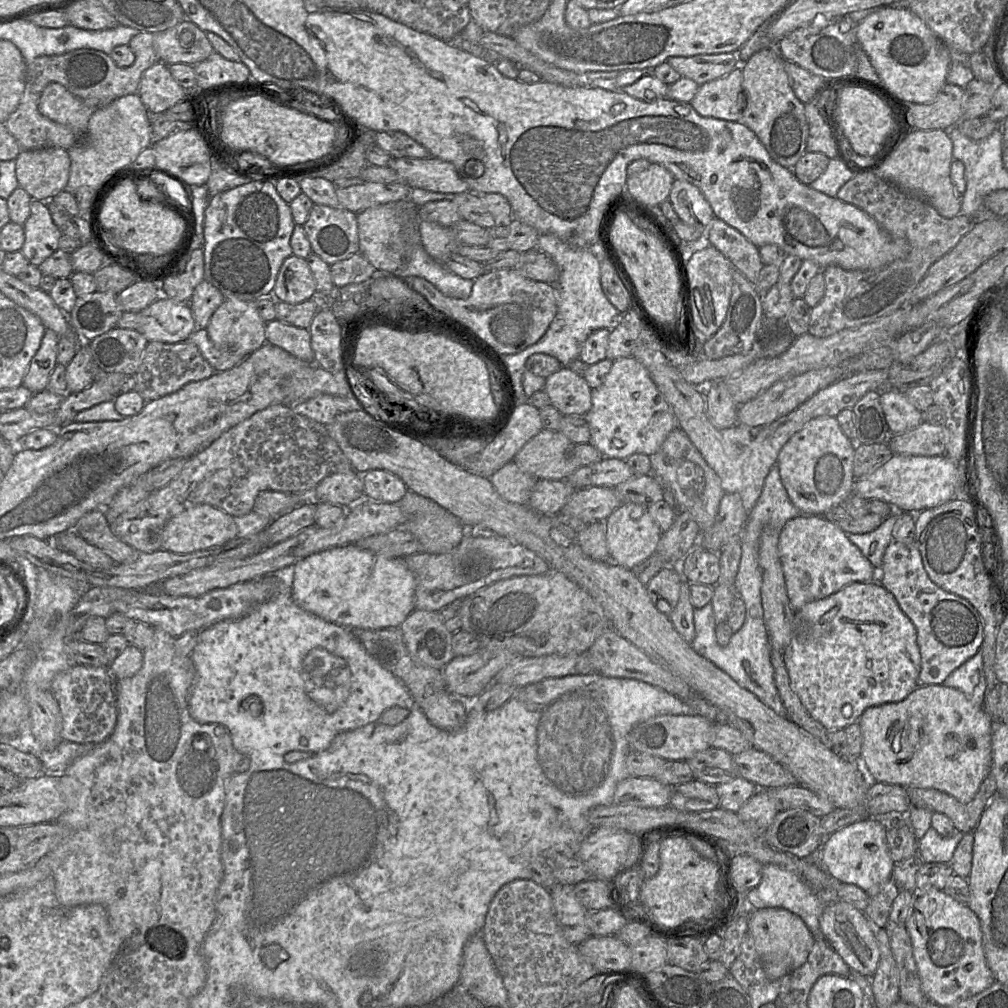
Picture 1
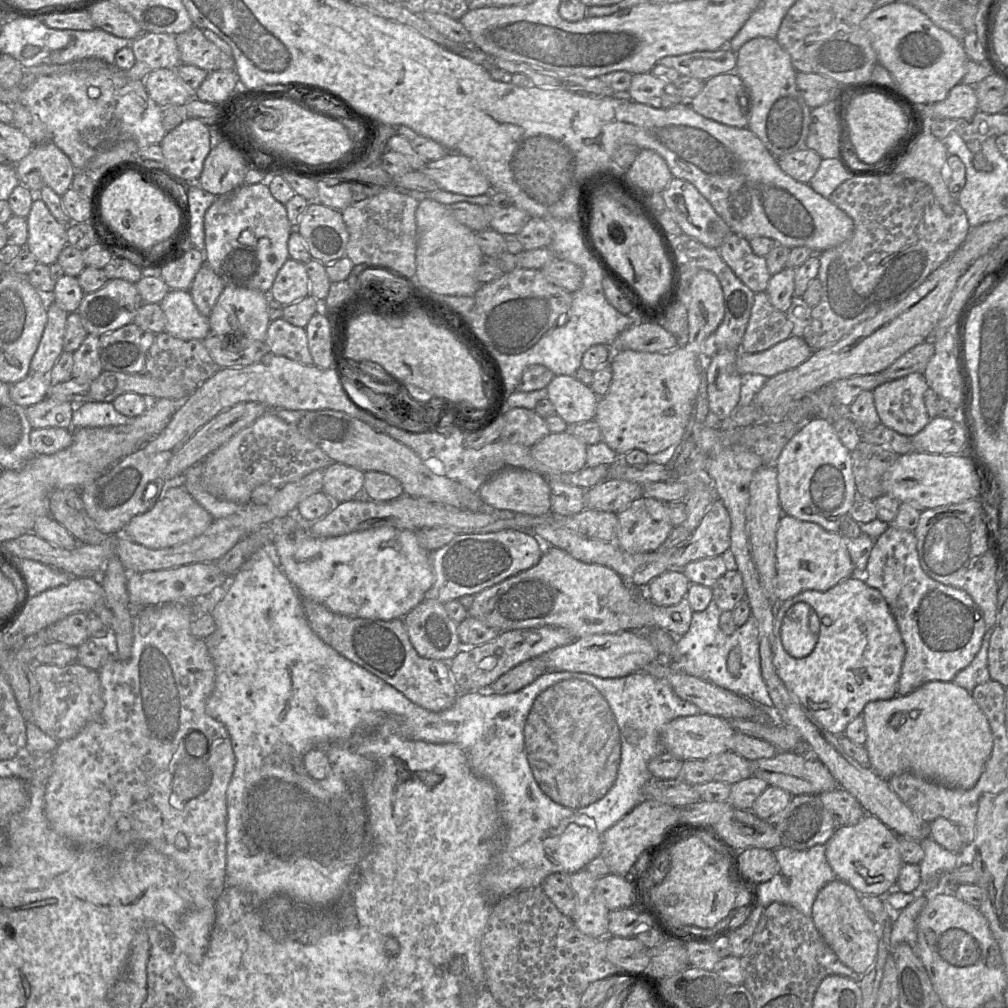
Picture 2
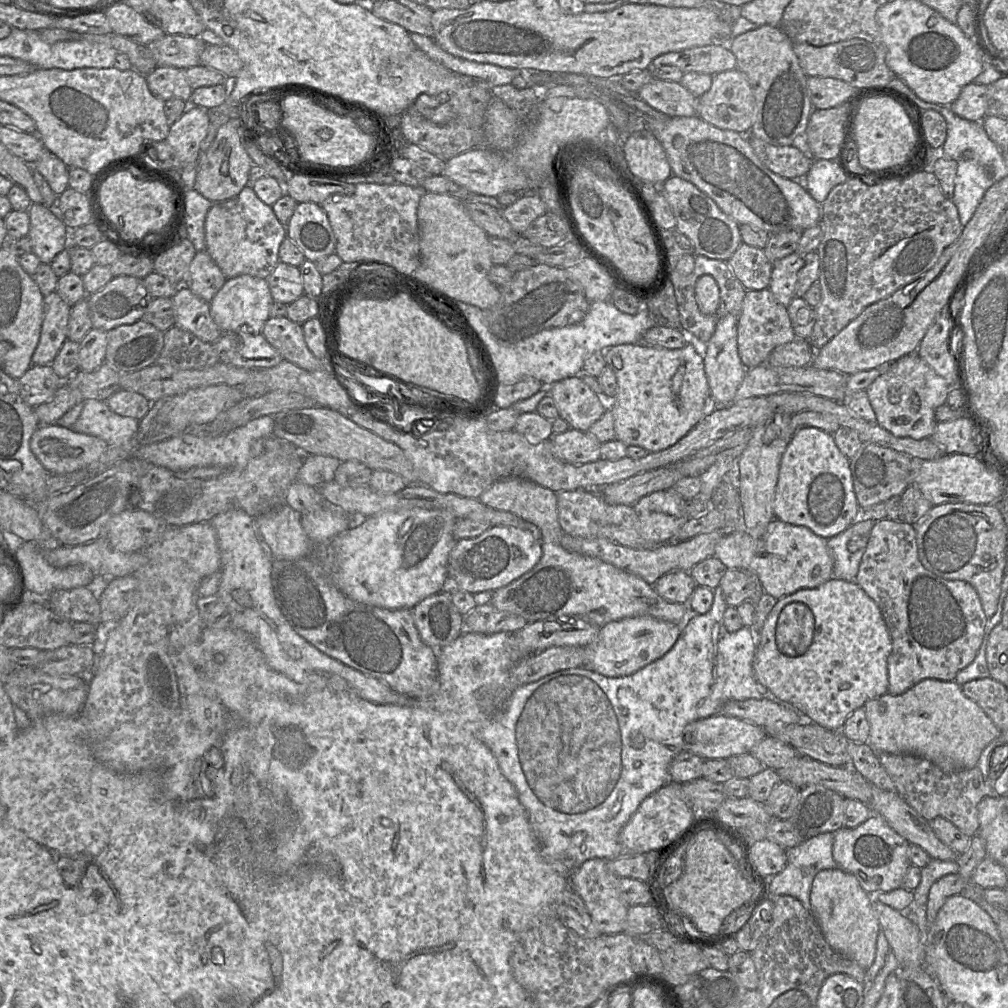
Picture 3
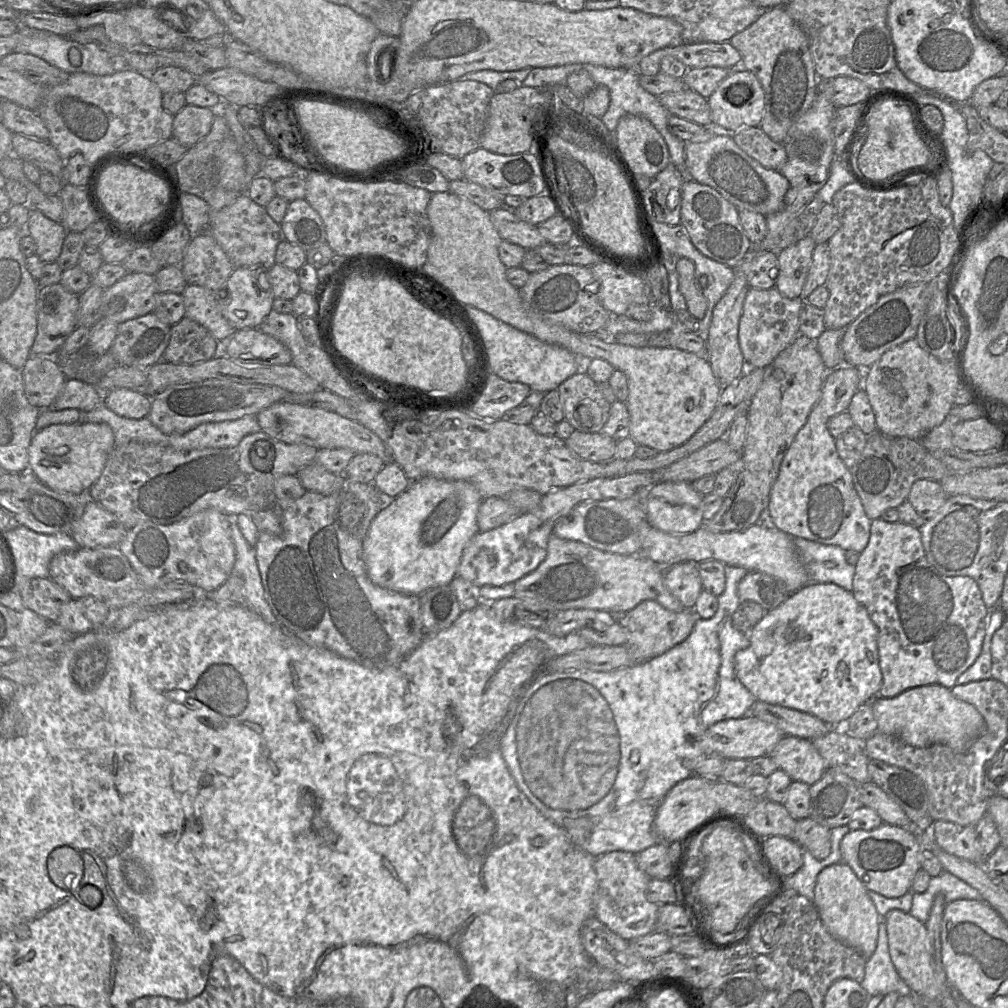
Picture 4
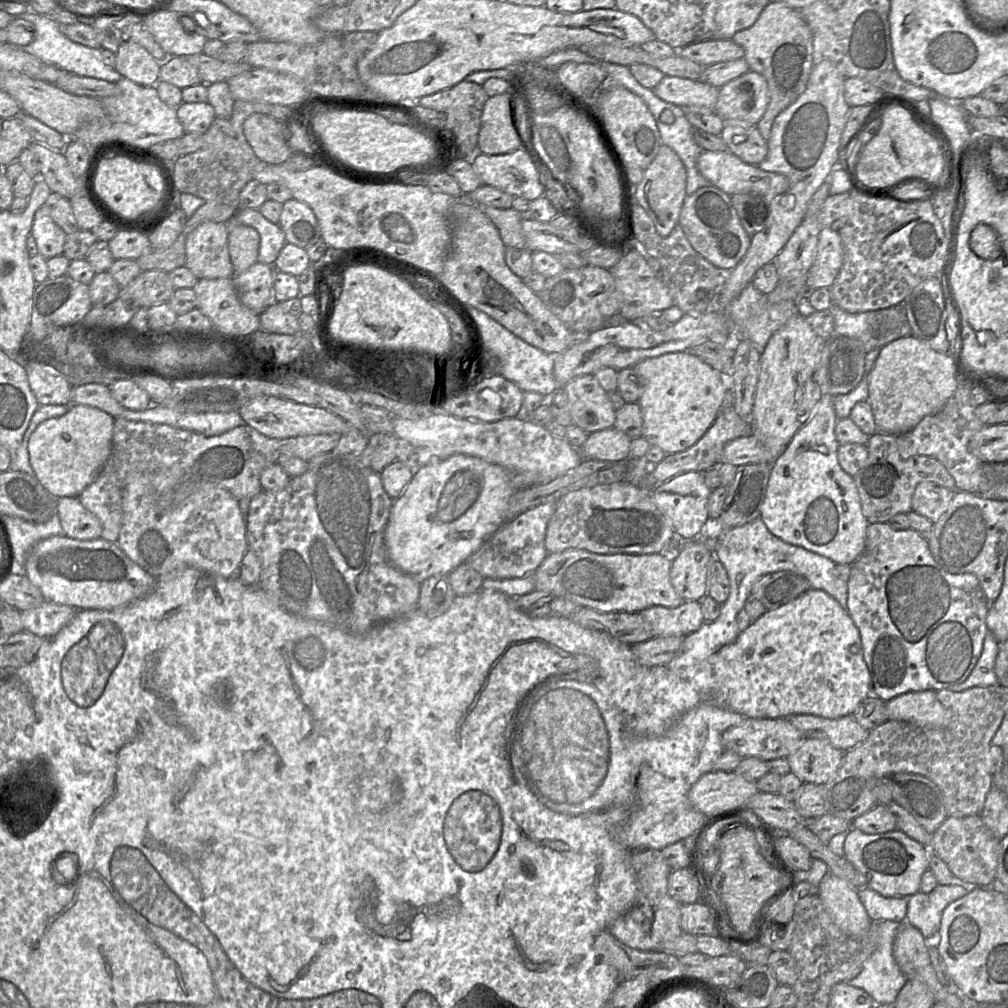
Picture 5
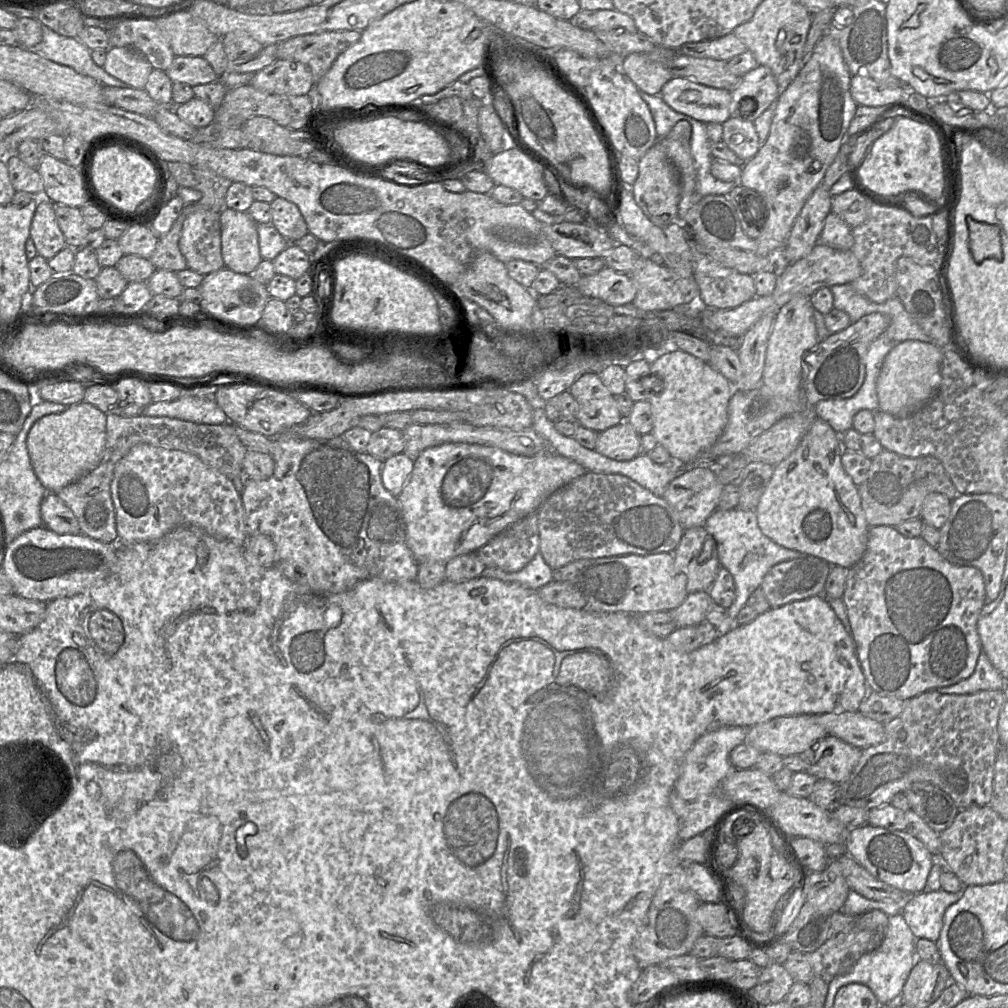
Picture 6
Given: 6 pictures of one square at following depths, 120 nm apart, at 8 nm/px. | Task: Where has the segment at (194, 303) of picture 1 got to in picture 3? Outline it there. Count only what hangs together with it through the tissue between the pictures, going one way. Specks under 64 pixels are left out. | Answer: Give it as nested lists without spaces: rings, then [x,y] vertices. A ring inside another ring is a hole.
[[[204,250],[196,253],[182,285],[187,286],[198,297],[210,303],[226,280],[219,266]]]

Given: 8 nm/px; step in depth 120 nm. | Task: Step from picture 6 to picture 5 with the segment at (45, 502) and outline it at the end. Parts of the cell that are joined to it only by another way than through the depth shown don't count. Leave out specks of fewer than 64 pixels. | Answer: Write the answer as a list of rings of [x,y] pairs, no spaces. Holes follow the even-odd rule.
[[[78,497],[58,498],[57,515],[64,535],[79,540],[101,538],[99,519],[82,505]]]

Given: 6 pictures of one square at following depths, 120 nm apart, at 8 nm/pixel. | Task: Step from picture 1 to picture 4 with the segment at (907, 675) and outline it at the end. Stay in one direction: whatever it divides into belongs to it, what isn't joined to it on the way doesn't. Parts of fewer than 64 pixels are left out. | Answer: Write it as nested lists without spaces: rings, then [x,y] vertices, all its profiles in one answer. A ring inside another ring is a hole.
[[[810,582],[751,627],[749,646],[738,651],[734,668],[739,681],[757,701],[809,713],[831,727],[843,726],[864,703],[878,696],[882,686],[878,629],[851,591],[833,583]]]

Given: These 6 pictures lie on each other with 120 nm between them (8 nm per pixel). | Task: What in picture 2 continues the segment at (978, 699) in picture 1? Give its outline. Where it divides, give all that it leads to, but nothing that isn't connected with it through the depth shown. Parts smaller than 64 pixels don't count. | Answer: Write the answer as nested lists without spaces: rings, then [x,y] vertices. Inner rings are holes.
[[[993,627],[991,629],[987,629],[982,640],[981,648],[971,661],[971,663],[960,670],[952,680],[953,683],[966,689],[969,693],[973,691],[973,689],[990,679],[990,674],[988,671],[988,648],[989,648],[989,640],[991,633],[993,631]]]

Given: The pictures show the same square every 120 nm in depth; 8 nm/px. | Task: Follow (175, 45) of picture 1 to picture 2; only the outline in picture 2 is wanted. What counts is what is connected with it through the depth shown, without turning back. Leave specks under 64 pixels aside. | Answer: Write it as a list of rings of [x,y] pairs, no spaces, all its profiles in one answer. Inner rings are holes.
[[[193,26],[176,35],[181,63],[194,65],[207,72],[234,70],[233,56],[224,53],[214,43],[206,39],[202,29]]]

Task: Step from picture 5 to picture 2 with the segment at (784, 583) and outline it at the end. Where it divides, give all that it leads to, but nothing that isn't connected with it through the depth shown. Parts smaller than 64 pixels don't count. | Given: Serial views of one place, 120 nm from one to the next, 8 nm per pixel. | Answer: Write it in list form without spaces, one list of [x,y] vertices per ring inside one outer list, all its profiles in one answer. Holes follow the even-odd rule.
[[[730,566],[711,589],[712,600],[721,612],[732,611],[746,597],[742,576],[734,566]]]

